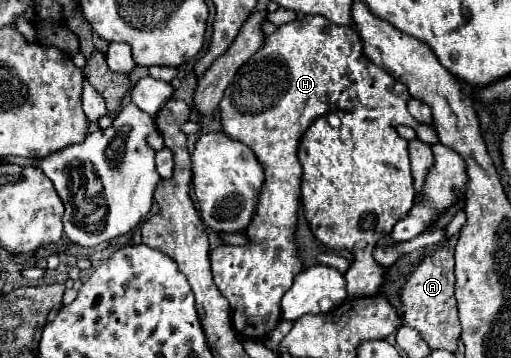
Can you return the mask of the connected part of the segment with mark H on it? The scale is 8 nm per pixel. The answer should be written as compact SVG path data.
M302 16L290 24L280 26L274 34L264 38L264 46L238 70L238 74L226 88L224 98L220 102L222 130L228 136L246 142L246 146L254 150L254 154L264 166L266 180L260 192L260 200L258 200L258 208L252 218L252 224L246 230L250 244L248 246L218 246L210 254L210 262L212 262L214 284L218 286L222 296L230 302L232 322L242 338L264 338L266 332L278 324L280 298L292 286L294 276L302 270L302 262L296 256L296 244L294 244L296 210L298 210L300 178L302 178L302 166L298 160L298 144L300 144L302 134L308 130L308 126L316 118L324 114L330 114L336 110L358 112L362 108L368 112L368 118L384 116L384 122L388 122L394 128L400 124L406 124L414 128L418 140L426 144L438 144L438 134L434 126L432 124L424 126L422 122L416 122L410 116L406 108L408 100L410 100L408 88L364 56L358 32L352 26L332 24L324 16Z

